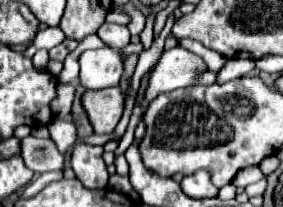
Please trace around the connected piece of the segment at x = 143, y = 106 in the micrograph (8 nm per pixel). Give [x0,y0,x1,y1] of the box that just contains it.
[116,45,206,155]

